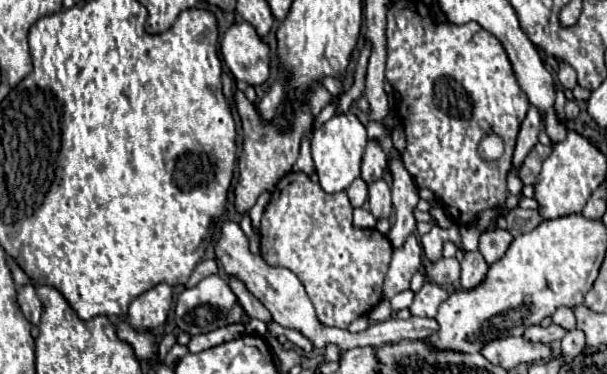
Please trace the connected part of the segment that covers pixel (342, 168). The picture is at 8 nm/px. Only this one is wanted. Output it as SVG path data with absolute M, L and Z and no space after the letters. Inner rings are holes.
M338 113L334 119L322 123L312 135L312 161L318 173L320 187L326 193L344 191L356 177L360 177L360 163L366 149L366 127L354 113Z

